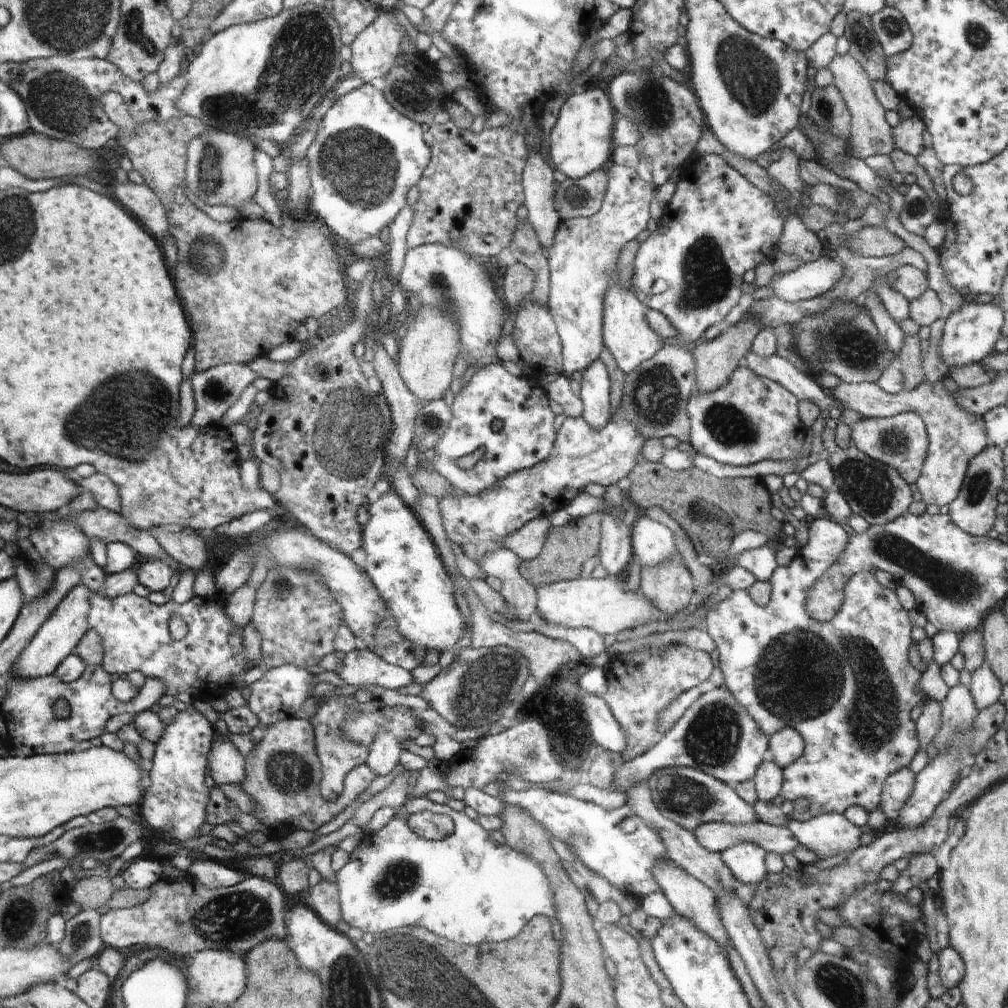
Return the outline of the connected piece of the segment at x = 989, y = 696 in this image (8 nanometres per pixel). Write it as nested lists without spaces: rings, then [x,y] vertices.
[[[986,660],[974,672],[971,672],[971,678],[972,683],[969,689],[978,710],[984,710],[1000,698],[1003,684]]]

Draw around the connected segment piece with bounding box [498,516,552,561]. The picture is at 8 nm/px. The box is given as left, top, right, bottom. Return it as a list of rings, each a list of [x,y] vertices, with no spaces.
[[[539,516],[528,521],[514,534],[504,537],[498,544],[512,550],[523,561],[533,561],[541,553],[551,528],[549,516]]]

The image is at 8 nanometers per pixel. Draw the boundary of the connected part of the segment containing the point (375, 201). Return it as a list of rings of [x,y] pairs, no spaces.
[[[370,83],[337,97],[337,102],[321,118],[320,130],[306,156],[311,180],[310,206],[334,236],[342,236],[350,244],[358,244],[372,236],[379,237],[382,228],[394,222],[396,214],[406,206],[408,190],[421,180],[431,161],[430,148],[422,138],[420,124],[398,112],[386,100],[384,93]]]

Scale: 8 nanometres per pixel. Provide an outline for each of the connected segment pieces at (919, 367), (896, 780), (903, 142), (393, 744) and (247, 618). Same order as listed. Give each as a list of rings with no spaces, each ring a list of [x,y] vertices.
[[[918,333],[904,336],[898,356],[900,372],[904,377],[903,390],[911,390],[925,381],[926,373],[923,367],[920,341]]]
[[[908,766],[893,772],[884,781],[879,806],[888,819],[898,818],[901,808],[910,798],[915,778],[916,773]]]
[[[916,112],[910,118],[902,120],[892,131],[895,149],[917,157],[925,147],[922,141],[924,129],[925,124]]]
[[[380,729],[368,746],[365,763],[377,776],[386,776],[399,764],[400,754],[405,750],[402,743],[388,729]]]
[[[244,583],[225,598],[225,613],[241,632],[251,621],[257,589]]]

